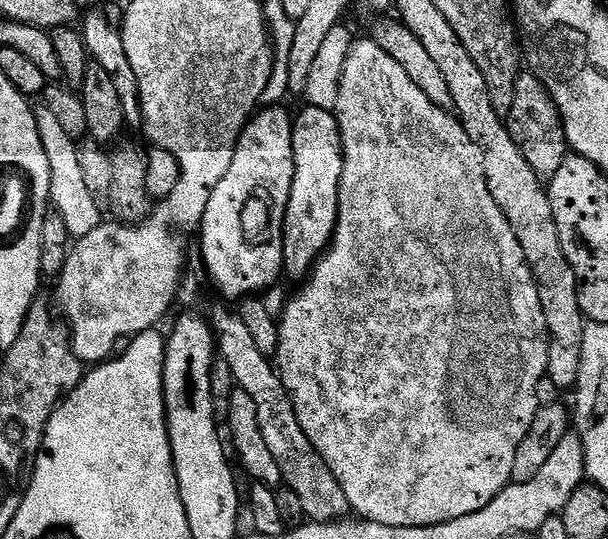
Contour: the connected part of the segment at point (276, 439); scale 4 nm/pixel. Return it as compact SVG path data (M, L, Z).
M216 309L210 316L210 324L219 360L230 367L235 388L246 391L246 395L254 401L258 427L262 427L262 439L266 439L266 447L270 447L270 455L274 455L274 463L278 463L281 482L298 495L298 503L302 503L302 511L309 522L339 522L349 512L346 495L330 467L317 455L310 439L302 431L292 406L292 397L284 390L284 383L273 362L258 351L239 312Z

